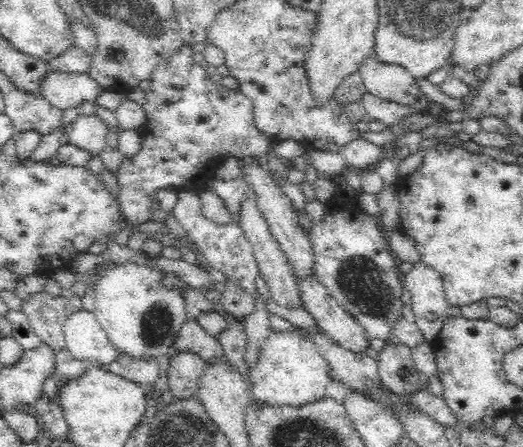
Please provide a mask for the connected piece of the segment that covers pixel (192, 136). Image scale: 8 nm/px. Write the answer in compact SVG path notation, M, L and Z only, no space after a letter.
M183 44L179 47L178 50L175 50L172 54L169 54L169 57L166 57L166 60L159 62L151 71L148 80L151 81L151 87L149 91L145 92L145 101L143 101L143 112L145 112L145 123L138 129L141 136L141 143L138 147L137 153L129 154L124 156L121 160L121 165L117 168L115 173L118 184L119 184L119 207L125 219L131 221L133 225L141 225L141 223L147 223L147 221L153 221L153 215L156 212L153 212L153 209L161 207L161 203L157 200L157 191L161 189L172 189L176 193L179 192L191 192L199 195L201 192L209 191L209 185L211 181L215 178L215 171L217 169L217 164L220 163L221 159L227 155L233 155L237 159L241 160L245 157L255 157L258 159L260 156L265 156L265 153L269 151L271 147L271 141L275 142L269 135L263 133L261 130L257 129L257 126L254 122L254 104L249 97L246 97L239 89L227 89L223 87L220 82L215 83L211 79L210 73L207 72L207 69L204 65L199 65L195 59L193 59L193 49L190 44Z

